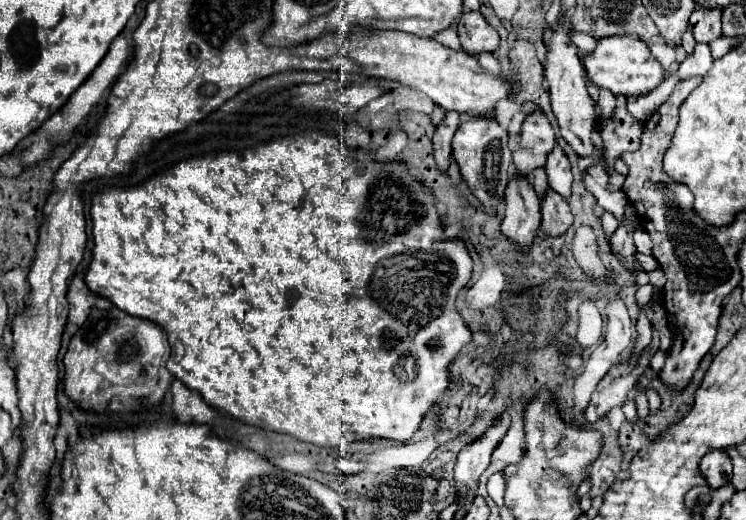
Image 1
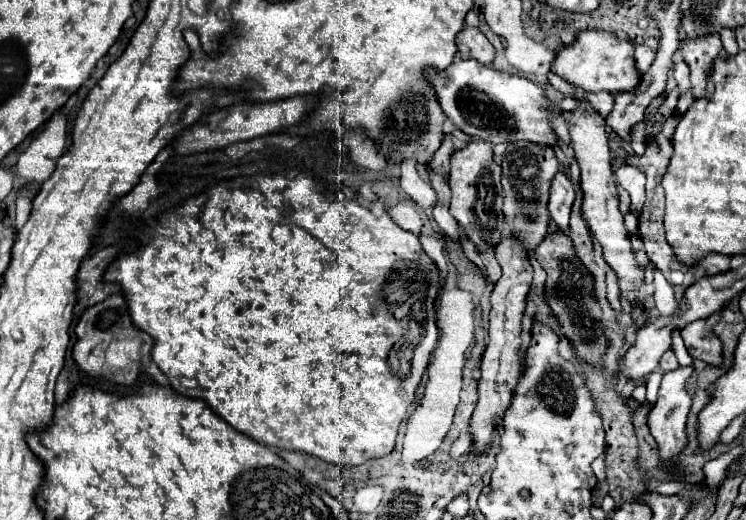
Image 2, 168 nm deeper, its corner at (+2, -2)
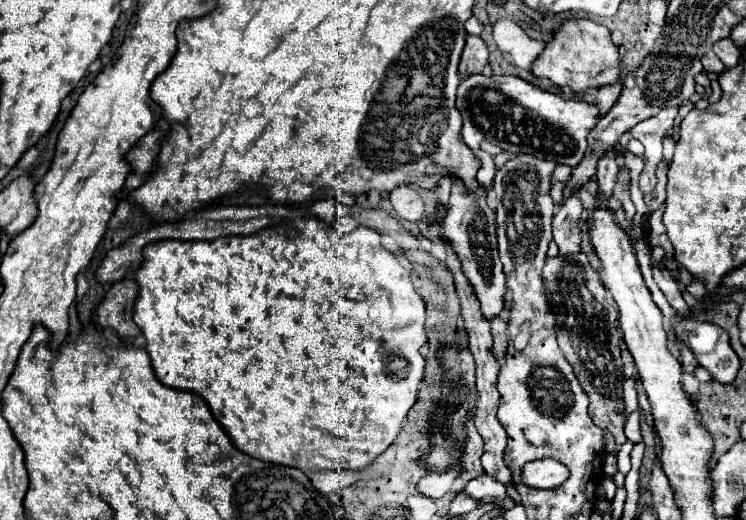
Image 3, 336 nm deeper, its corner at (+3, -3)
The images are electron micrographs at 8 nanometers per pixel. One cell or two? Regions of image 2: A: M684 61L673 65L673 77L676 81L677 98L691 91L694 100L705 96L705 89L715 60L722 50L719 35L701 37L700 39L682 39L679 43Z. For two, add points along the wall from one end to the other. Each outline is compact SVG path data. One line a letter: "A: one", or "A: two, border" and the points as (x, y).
A: two, border (685, 60), (688, 67), (690, 90)

